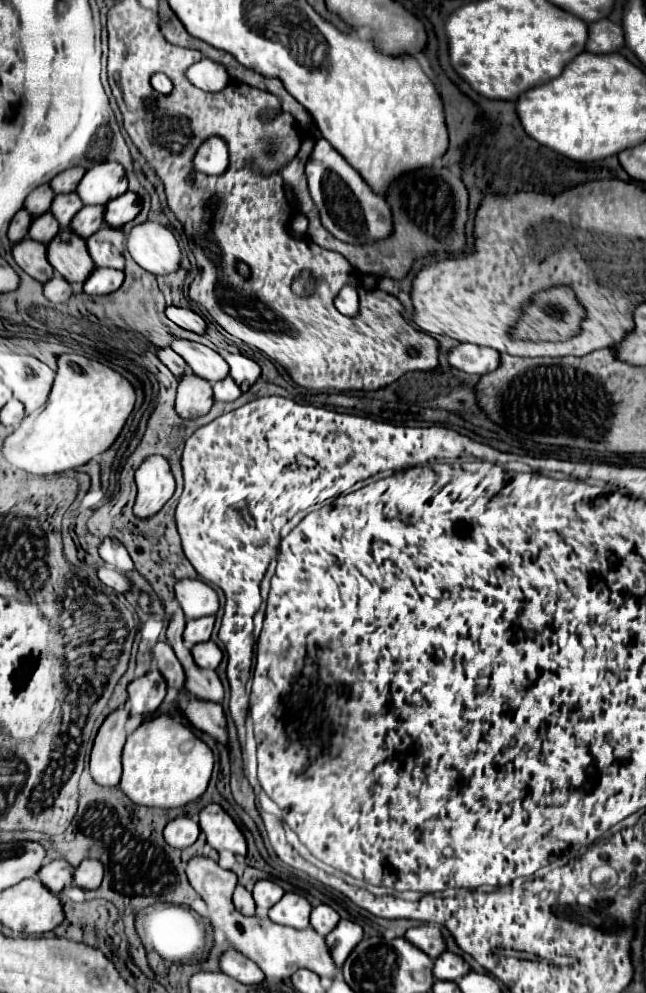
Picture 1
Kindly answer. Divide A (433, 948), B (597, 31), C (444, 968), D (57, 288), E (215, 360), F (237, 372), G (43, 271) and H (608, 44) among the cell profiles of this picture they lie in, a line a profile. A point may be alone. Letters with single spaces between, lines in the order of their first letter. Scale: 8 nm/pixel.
A
B H
C
D
E
F
G

